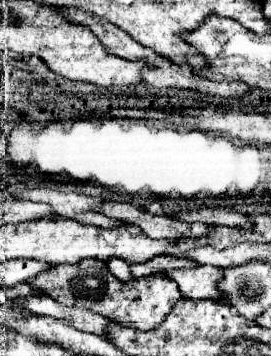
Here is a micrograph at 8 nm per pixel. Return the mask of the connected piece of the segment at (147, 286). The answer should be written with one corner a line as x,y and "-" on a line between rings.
84,259
76,265
54,265
52,269
32,277
28,283
52,297
54,301
60,301
62,305
92,309
94,313
108,317
110,321
140,331
156,329
156,325
160,325
160,321
172,311
172,305
176,305
176,301
182,299
178,285
160,273
124,283
108,271
104,261
98,259

